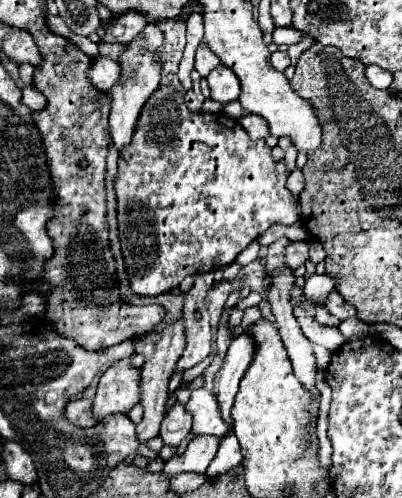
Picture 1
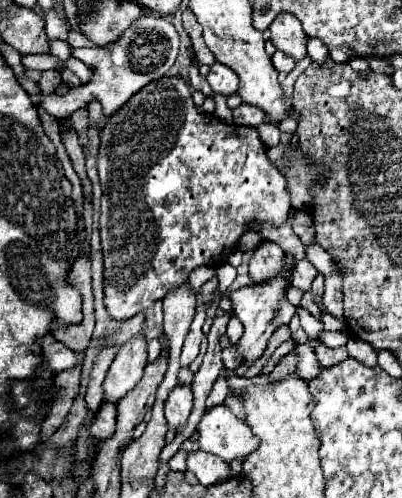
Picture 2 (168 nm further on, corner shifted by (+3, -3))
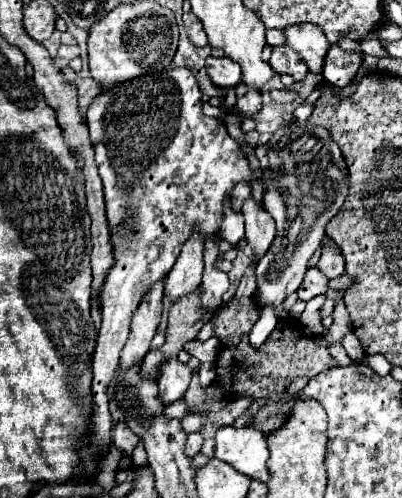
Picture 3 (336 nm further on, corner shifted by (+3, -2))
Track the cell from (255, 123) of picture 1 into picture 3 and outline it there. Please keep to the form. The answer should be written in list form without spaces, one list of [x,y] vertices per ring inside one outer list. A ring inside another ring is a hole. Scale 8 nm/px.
[[[240,82],[240,84],[236,86],[236,98],[238,98],[236,110],[238,110],[240,114],[244,114],[246,118],[252,118],[252,116],[258,114],[260,106],[262,106],[260,92],[256,92],[254,88],[248,88],[246,84]]]

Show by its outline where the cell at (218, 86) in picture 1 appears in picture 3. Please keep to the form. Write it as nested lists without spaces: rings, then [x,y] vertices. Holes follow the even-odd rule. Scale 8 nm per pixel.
[[[208,56],[206,58],[206,72],[208,72],[210,80],[220,88],[234,88],[242,78],[240,64],[236,64],[234,60],[230,60],[226,56],[224,58]]]

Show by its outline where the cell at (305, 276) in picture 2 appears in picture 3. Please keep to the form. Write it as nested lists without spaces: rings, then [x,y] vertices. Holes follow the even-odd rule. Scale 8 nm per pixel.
[[[310,268],[306,272],[306,278],[304,278],[302,286],[298,288],[298,298],[304,300],[304,302],[308,302],[314,296],[326,294],[326,290],[328,290],[328,278],[318,268]]]

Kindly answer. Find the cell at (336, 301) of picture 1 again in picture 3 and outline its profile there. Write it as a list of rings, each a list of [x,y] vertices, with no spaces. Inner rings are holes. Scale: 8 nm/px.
[[[324,246],[318,268],[326,276],[342,276],[346,272],[346,262],[344,262],[340,248],[338,246]]]

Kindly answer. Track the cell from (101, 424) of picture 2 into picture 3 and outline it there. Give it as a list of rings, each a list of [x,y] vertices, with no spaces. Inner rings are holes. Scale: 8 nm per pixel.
[[[118,424],[116,428],[112,428],[112,442],[118,448],[122,448],[126,456],[132,456],[132,452],[138,446],[140,438],[134,432],[130,432],[130,428],[124,428],[124,424]]]

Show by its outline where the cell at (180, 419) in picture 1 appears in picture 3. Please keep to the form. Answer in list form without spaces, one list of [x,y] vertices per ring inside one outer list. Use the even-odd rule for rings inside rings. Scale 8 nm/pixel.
[[[178,358],[168,360],[168,364],[160,368],[160,380],[158,380],[162,402],[172,404],[184,398],[190,378],[192,378],[192,370],[188,368],[188,364],[182,364]]]

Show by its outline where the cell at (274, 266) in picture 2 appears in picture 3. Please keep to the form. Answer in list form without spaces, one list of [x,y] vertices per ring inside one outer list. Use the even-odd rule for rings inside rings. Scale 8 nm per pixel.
[[[246,198],[242,204],[242,216],[246,220],[246,240],[254,250],[256,258],[262,258],[274,236],[276,236],[276,228],[274,228],[274,220],[272,216],[260,206],[258,200],[254,198]]]

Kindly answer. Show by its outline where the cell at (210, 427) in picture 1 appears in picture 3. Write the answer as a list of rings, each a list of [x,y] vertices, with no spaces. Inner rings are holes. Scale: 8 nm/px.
[[[224,426],[216,432],[216,458],[230,464],[244,476],[260,482],[270,480],[268,446],[262,432],[254,428]]]

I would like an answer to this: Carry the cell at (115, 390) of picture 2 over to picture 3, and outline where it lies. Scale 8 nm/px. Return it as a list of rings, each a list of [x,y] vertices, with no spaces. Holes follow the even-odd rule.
[[[160,280],[160,284],[154,284],[154,288],[148,288],[148,296],[144,296],[140,308],[136,308],[130,324],[130,336],[120,356],[120,364],[124,368],[130,368],[134,362],[140,362],[150,350],[150,342],[160,324],[162,296],[164,280]]]

